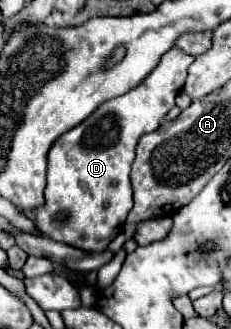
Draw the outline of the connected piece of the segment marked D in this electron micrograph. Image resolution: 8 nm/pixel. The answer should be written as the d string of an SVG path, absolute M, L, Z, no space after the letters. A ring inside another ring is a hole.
M180 48L168 50L160 64L130 92L116 96L112 100L106 100L102 106L98 106L84 122L62 134L50 148L48 152L48 182L44 188L44 204L40 208L32 208L24 212L36 226L36 230L56 242L64 242L68 246L76 246L82 250L106 250L106 246L120 234L122 224L126 222L128 212L132 210L132 186L130 186L130 166L134 162L134 148L136 142L140 140L142 134L154 132L168 110L174 106L174 98L182 90L186 76L188 76L188 66L196 58L182 52ZM58 212L68 212L64 224L56 224L54 216Z

